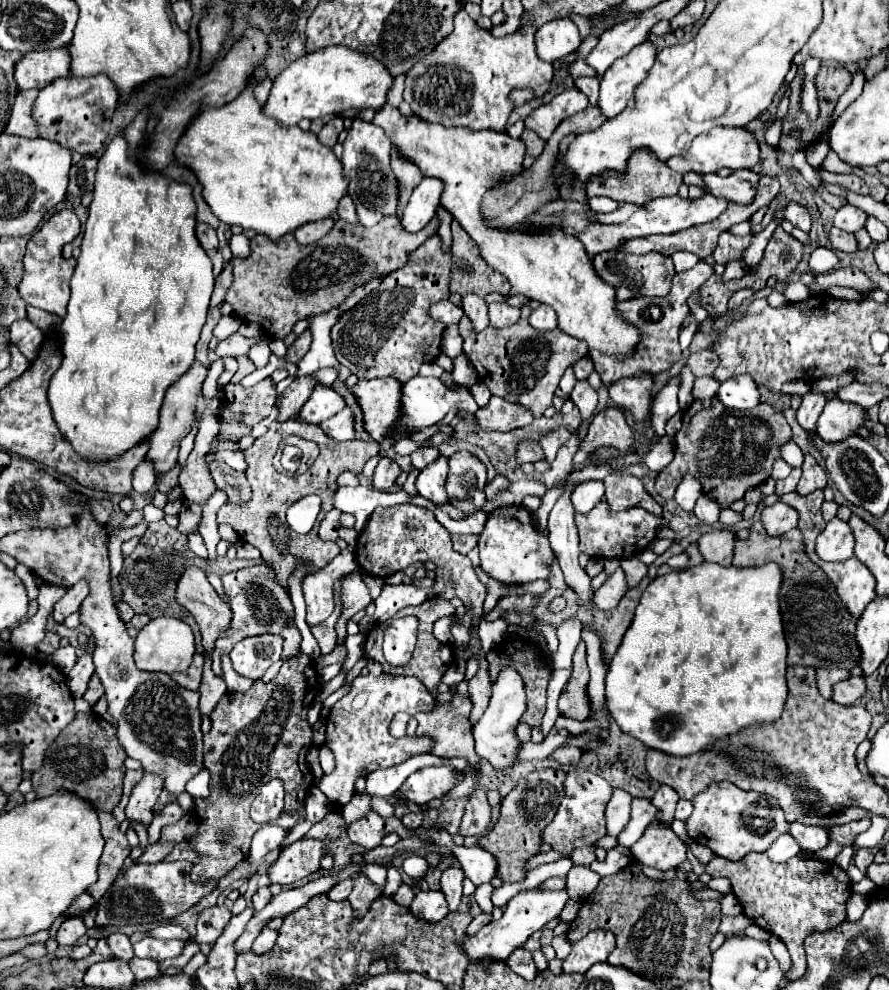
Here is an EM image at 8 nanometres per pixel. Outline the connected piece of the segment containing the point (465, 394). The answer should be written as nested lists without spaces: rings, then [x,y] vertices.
[[[416,377],[404,383],[402,387],[402,405],[404,405],[404,419],[396,425],[396,431],[410,431],[410,427],[430,427],[438,421],[442,421],[446,417],[448,411],[476,411],[478,405],[470,393],[468,387],[464,385],[456,385],[456,387],[448,387],[446,383],[442,383],[436,377]]]

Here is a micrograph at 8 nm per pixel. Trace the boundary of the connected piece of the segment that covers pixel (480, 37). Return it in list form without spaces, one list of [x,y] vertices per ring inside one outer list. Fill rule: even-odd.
[[[460,9],[454,17],[454,31],[446,39],[442,39],[434,47],[434,51],[420,61],[420,65],[414,65],[406,73],[404,101],[412,107],[412,111],[418,117],[430,123],[440,123],[444,127],[464,127],[470,131],[504,131],[506,119],[514,109],[512,103],[508,103],[508,91],[512,91],[514,87],[536,87],[536,91],[544,91],[544,83],[552,79],[554,73],[552,63],[540,61],[534,51],[536,29],[536,25],[526,23],[524,27],[518,27],[514,33],[506,37],[494,37],[490,31],[478,27],[478,23],[464,9]]]

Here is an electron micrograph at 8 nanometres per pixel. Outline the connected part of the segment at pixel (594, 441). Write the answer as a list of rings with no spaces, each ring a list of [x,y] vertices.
[[[606,407],[596,413],[592,425],[588,427],[588,435],[582,447],[574,455],[574,469],[582,469],[588,453],[596,451],[598,447],[616,447],[628,449],[632,445],[632,429],[624,419],[624,411],[618,407]]]

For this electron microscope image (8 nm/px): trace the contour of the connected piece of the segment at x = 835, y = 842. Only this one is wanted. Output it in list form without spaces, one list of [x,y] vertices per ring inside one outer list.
[[[860,819],[860,821],[852,821],[846,825],[836,825],[830,829],[830,841],[824,849],[816,851],[814,857],[820,861],[834,861],[836,855],[842,851],[842,847],[852,845],[854,839],[864,833],[870,827],[870,819]]]

